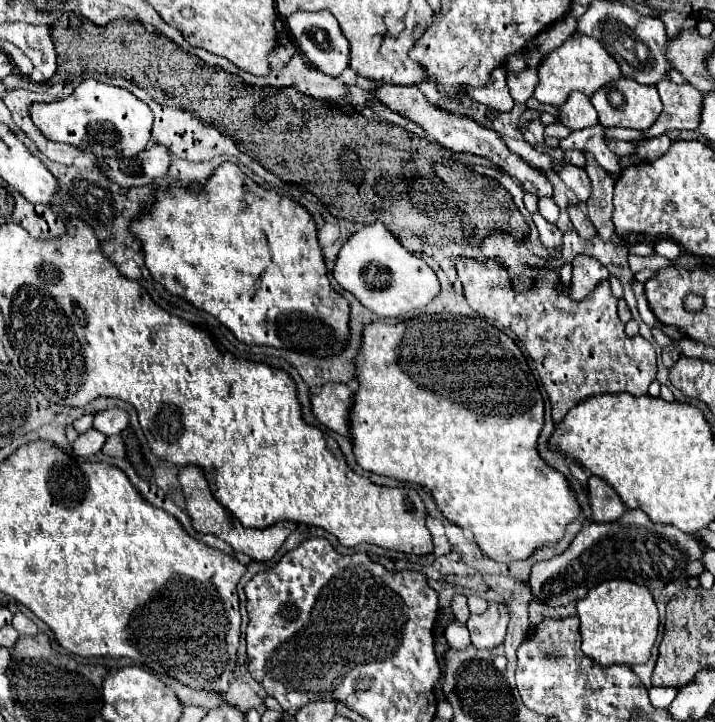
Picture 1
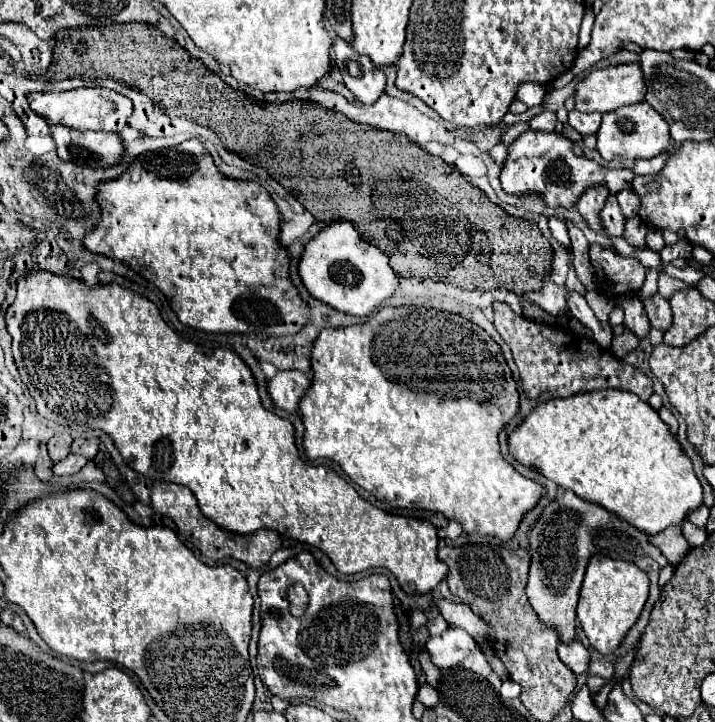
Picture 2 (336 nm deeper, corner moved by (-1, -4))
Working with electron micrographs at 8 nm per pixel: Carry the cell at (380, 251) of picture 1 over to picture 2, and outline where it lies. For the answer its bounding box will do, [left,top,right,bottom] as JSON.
[299,221,399,317]

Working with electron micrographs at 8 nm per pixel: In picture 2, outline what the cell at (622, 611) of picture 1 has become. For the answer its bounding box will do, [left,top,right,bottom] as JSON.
[577,555,649,655]

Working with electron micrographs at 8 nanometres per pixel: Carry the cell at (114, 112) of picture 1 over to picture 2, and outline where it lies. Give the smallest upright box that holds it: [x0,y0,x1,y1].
[29,87,131,133]

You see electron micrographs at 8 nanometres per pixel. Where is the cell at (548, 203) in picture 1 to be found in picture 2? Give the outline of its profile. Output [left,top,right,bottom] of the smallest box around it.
[549,217,569,247]

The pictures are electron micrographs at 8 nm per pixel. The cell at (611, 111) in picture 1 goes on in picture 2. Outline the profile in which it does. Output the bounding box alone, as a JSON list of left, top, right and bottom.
[597,101,669,161]

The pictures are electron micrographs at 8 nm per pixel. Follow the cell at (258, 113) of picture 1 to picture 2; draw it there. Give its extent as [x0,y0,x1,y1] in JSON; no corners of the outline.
[47,23,553,295]

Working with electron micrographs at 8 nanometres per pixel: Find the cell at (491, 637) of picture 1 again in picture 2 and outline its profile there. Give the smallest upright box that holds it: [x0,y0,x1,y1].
[427,629,477,669]

